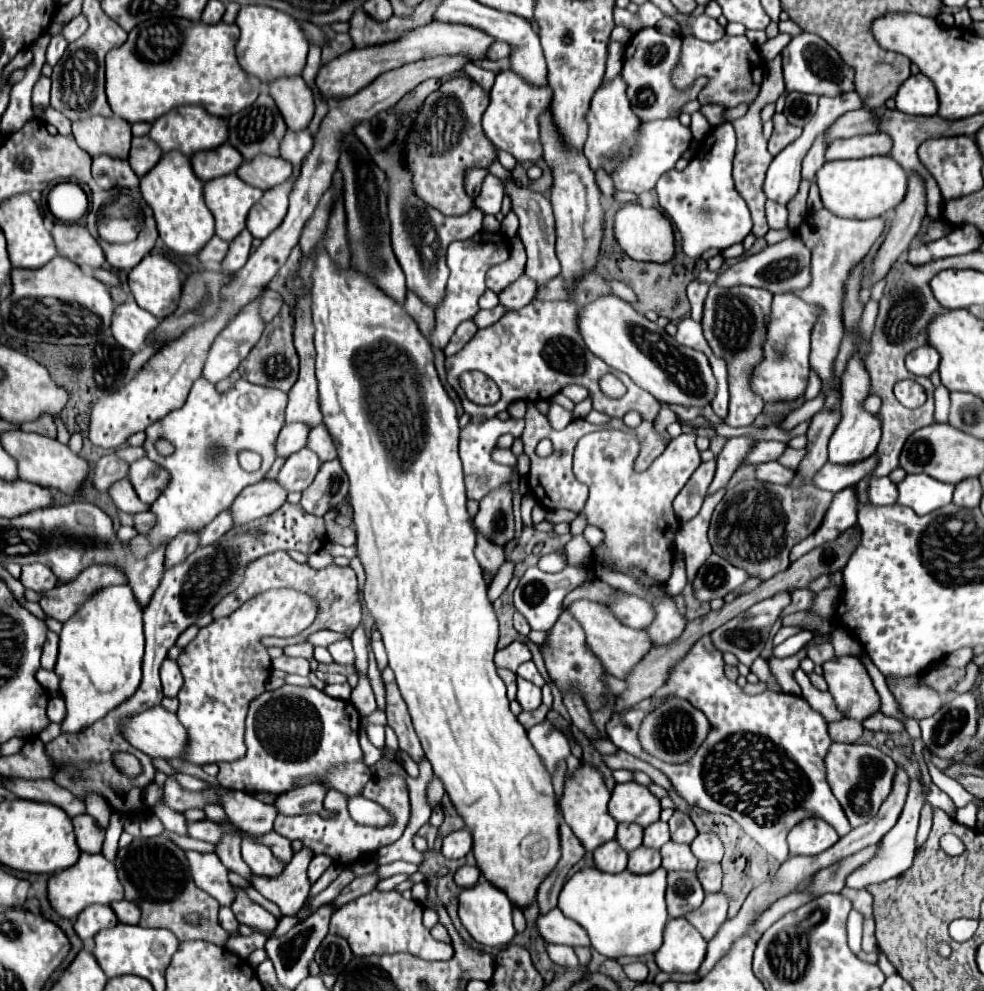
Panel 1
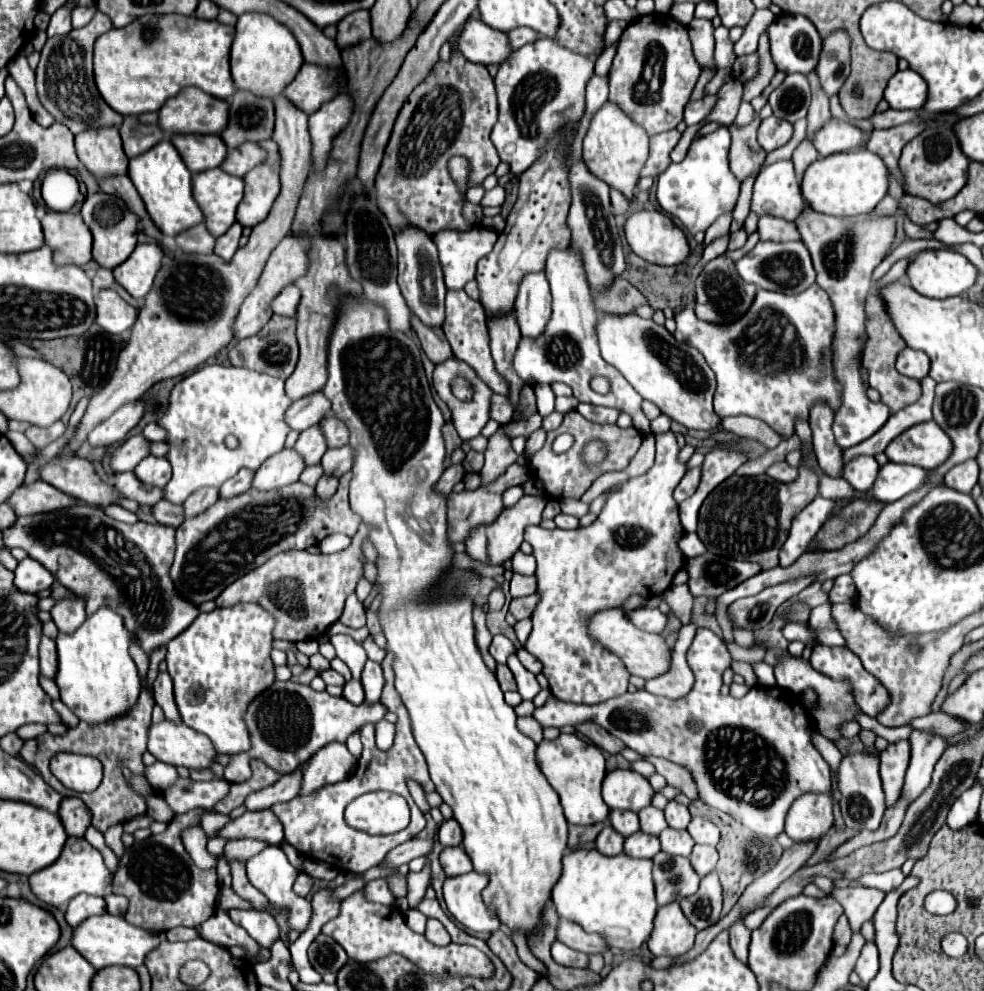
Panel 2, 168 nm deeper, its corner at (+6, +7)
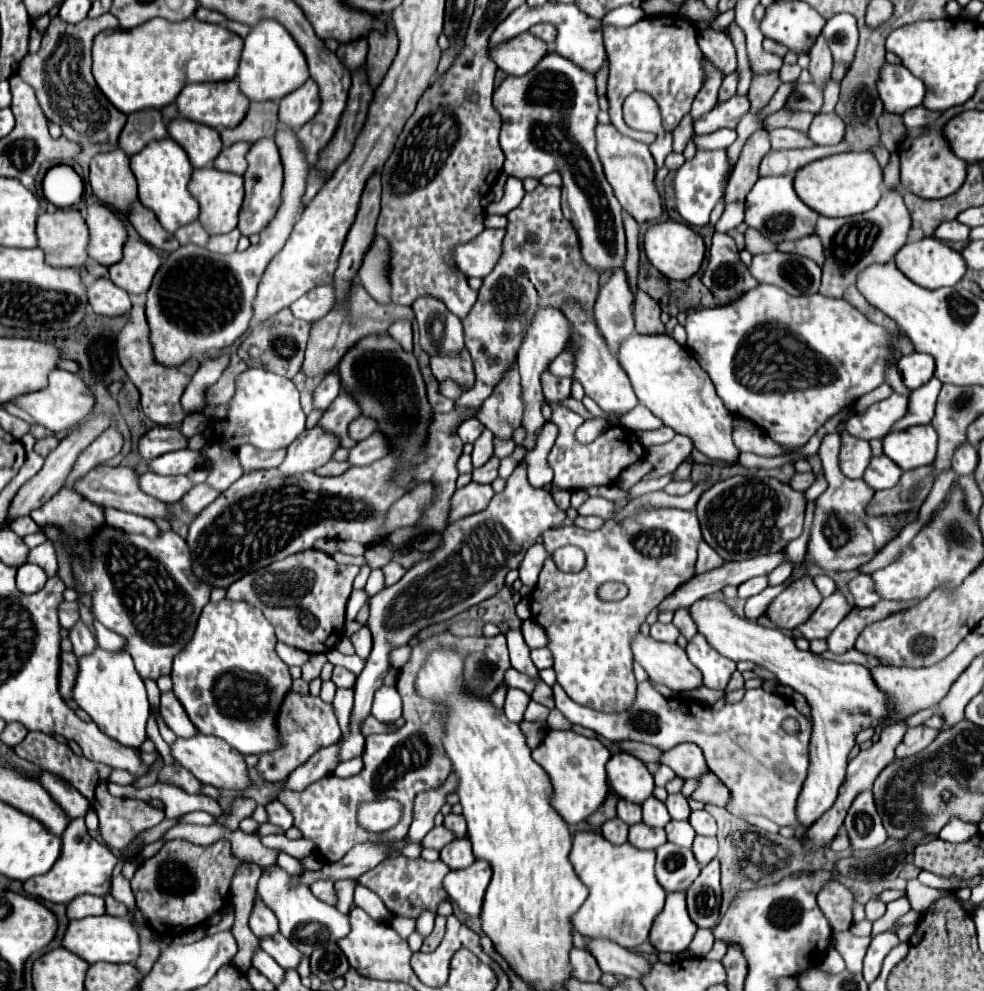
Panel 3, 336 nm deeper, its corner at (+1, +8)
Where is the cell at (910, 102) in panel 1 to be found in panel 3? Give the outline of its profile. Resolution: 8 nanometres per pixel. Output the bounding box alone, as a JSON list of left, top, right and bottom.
[877,63,925,115]

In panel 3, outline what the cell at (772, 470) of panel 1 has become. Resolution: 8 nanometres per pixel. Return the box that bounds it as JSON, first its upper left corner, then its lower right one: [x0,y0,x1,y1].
[791,473,815,491]

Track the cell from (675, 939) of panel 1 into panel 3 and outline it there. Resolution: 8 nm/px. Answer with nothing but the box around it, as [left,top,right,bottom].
[649,891,697,953]

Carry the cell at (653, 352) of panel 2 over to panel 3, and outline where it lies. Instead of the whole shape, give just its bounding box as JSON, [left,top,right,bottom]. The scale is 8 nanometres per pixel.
[617,333,739,463]

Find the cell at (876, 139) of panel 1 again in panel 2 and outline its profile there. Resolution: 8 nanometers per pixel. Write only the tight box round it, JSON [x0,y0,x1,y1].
[814,118,870,156]

